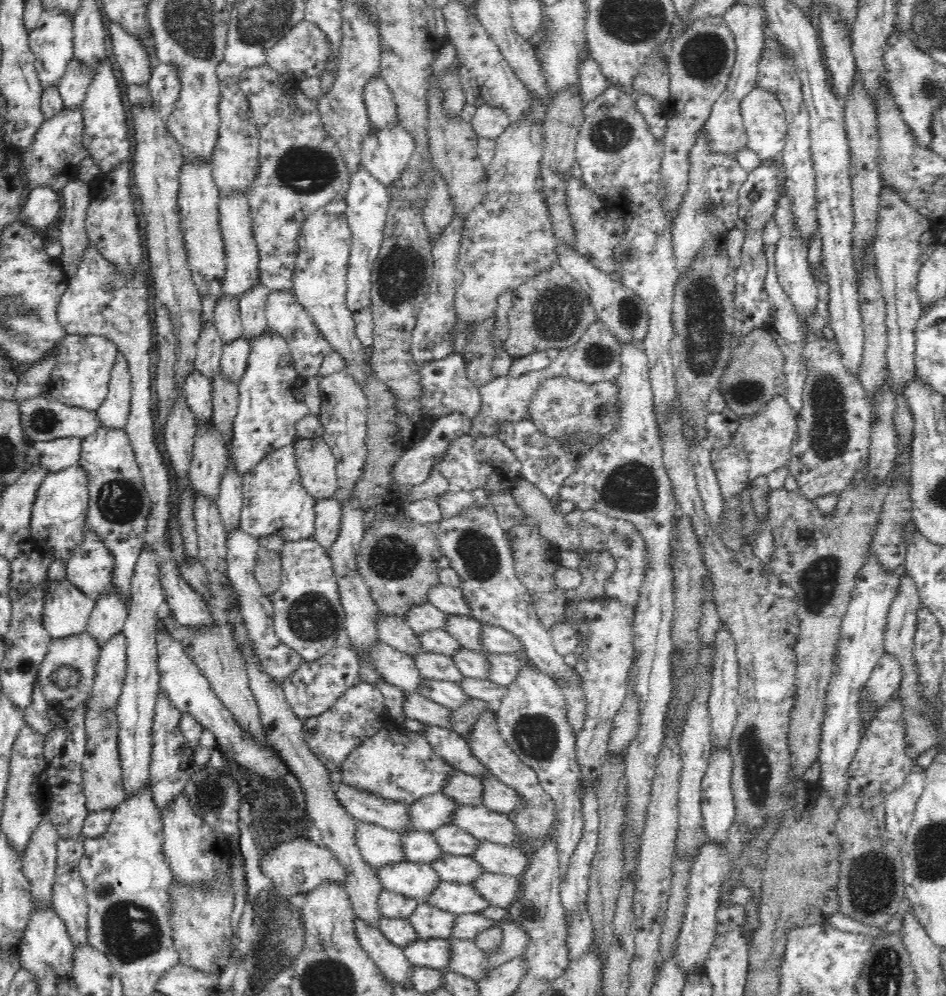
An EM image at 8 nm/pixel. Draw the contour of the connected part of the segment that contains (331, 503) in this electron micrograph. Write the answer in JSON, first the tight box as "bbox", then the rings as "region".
{"bbox":[313,496,342,555],"region":[[[335,496],[332,497],[326,497],[320,500],[316,501],[315,504],[315,531],[313,534],[314,539],[324,547],[324,549],[328,549],[328,555],[329,550],[331,549],[331,546],[336,542],[336,539],[338,538],[338,533],[341,527],[341,518],[342,518],[342,511],[341,511],[342,505],[340,502],[338,502],[338,499],[336,499]]]}

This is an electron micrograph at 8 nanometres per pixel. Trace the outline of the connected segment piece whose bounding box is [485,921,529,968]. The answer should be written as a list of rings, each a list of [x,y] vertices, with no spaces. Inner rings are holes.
[[[505,921],[501,923],[502,942],[495,951],[485,953],[489,966],[496,968],[500,964],[522,956],[529,941],[527,932],[519,924]]]

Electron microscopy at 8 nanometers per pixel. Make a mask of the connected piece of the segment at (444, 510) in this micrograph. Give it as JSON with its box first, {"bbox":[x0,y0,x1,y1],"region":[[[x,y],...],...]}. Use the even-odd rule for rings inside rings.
{"bbox":[434,487,492,518],"region":[[[483,487],[477,488],[472,492],[452,489],[446,491],[443,495],[435,496],[434,499],[439,504],[442,518],[452,518],[472,505],[490,507],[490,510],[492,510]]]}

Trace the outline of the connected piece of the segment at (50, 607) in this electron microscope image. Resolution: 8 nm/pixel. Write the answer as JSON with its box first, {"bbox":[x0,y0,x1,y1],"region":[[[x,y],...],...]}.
{"bbox":[43,579,95,640],"region":[[[67,579],[62,582],[48,580],[44,596],[43,626],[53,640],[66,639],[84,633],[93,611],[95,600],[78,590]]]}

